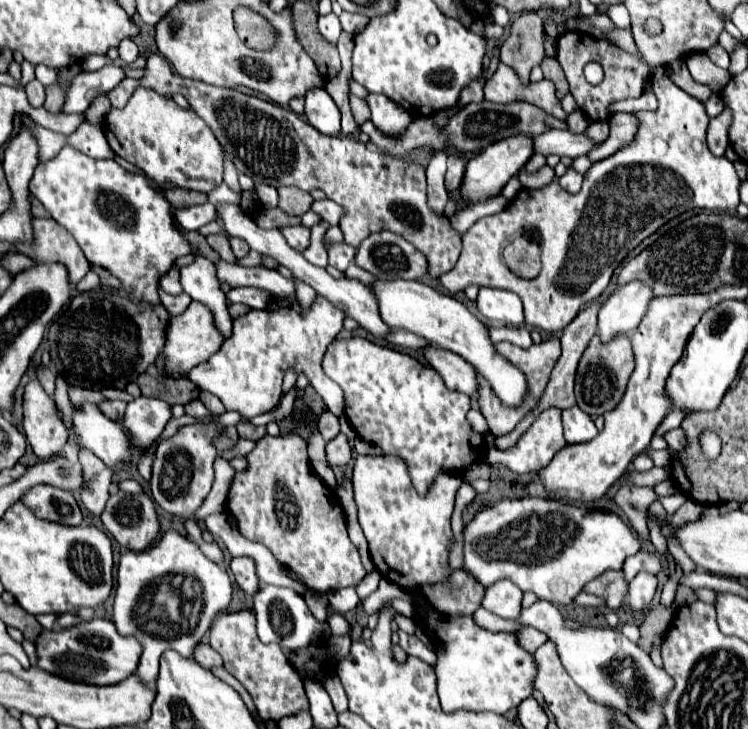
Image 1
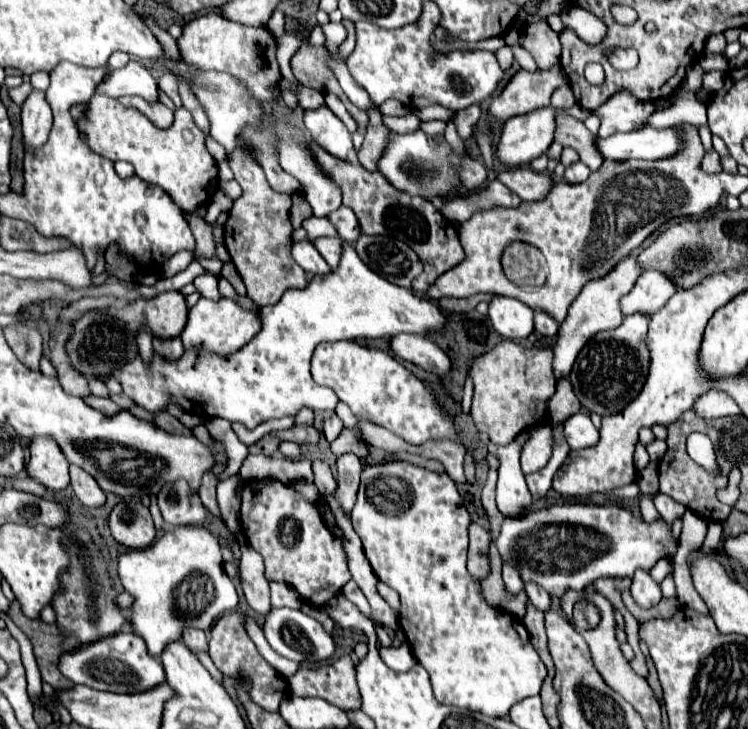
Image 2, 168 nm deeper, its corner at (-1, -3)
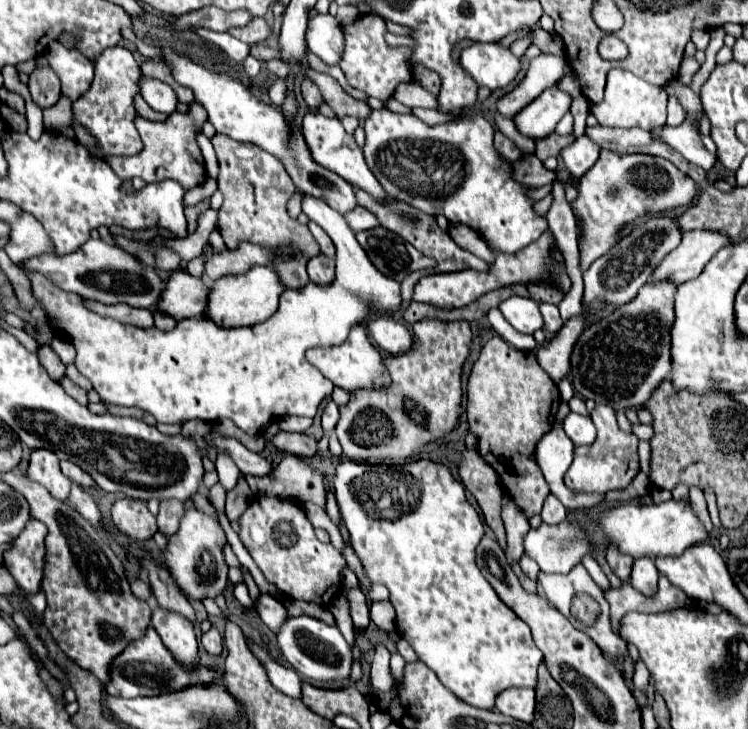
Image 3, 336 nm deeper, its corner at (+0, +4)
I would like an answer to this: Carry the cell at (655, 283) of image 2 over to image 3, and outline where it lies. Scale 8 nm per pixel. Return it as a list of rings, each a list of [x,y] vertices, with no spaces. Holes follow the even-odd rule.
[[[687,231],[679,243],[665,259],[659,263],[649,277],[649,283],[661,283],[669,281],[673,285],[681,285],[689,279],[695,279],[705,263],[729,243],[729,239],[723,233],[713,231]]]

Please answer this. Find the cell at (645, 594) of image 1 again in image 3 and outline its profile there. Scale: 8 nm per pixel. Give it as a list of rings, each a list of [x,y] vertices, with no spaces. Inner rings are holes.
[[[635,559],[629,583],[639,593],[643,593],[645,597],[655,595],[657,593],[657,579],[659,579],[659,571],[657,571],[653,559]]]

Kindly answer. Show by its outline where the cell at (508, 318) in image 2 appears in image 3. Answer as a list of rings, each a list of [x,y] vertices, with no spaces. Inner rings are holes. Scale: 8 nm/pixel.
[[[511,297],[499,305],[503,317],[521,333],[535,333],[543,329],[543,317],[539,313],[539,303],[525,297]]]

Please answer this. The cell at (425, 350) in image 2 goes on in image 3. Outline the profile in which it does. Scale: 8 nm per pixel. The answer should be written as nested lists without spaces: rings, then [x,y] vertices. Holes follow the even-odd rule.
[[[389,317],[371,319],[367,325],[375,343],[389,353],[405,353],[413,345],[413,333],[399,321],[391,321]]]

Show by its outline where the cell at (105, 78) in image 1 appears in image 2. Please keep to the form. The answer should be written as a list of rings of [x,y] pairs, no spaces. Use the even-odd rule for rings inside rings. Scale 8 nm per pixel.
[[[130,60],[124,68],[114,70],[110,76],[106,76],[102,80],[102,84],[98,86],[96,92],[108,94],[112,98],[120,98],[120,96],[140,96],[148,104],[160,100],[158,98],[158,84],[156,84],[156,80],[136,60]]]

